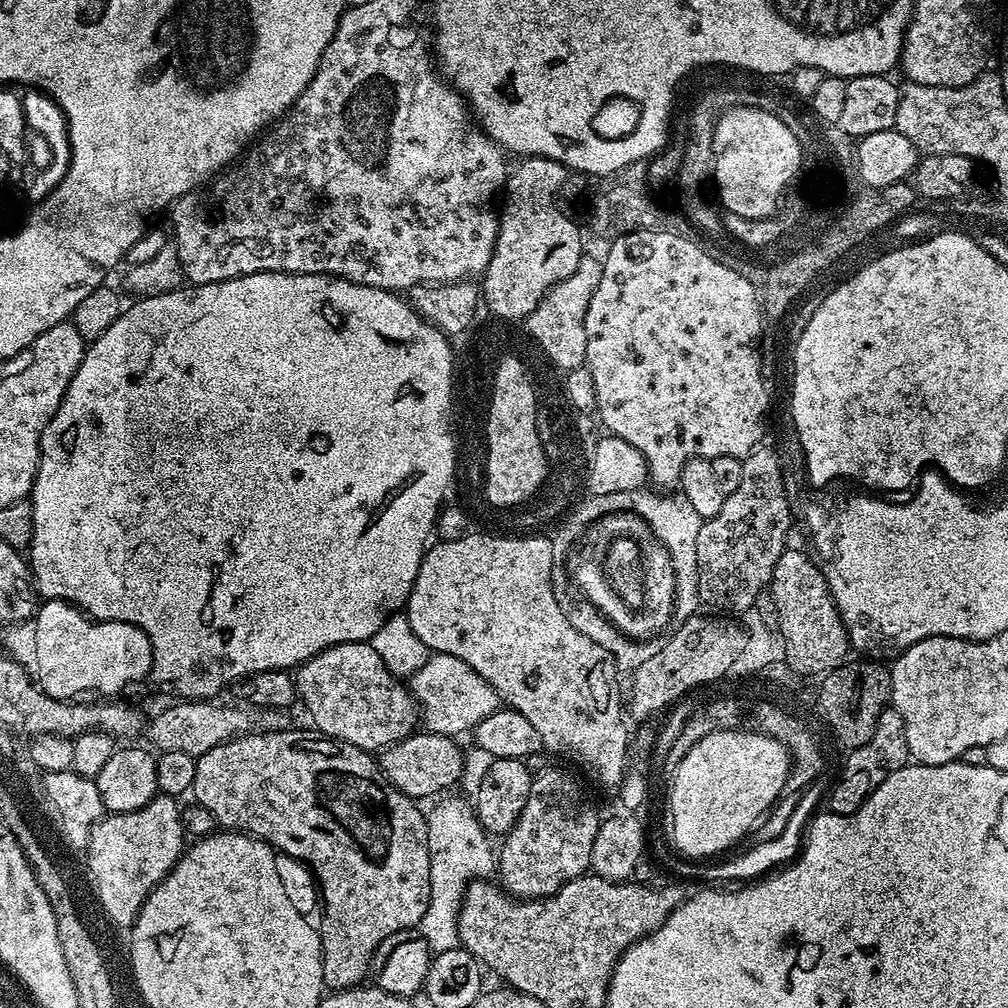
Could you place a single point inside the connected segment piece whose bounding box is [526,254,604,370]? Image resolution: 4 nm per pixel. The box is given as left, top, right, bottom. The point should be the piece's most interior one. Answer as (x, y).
(558, 323)

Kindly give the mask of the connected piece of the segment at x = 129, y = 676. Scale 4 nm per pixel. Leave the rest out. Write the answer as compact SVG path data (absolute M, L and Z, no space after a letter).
M44 600L35 613L35 683L53 699L70 700L92 690L116 694L128 684L147 679L152 671L153 650L149 636L130 623L94 621L65 600Z

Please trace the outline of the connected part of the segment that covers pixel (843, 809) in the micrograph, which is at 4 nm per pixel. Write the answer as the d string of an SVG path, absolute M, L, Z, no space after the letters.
M891 706L884 708L882 715L878 718L878 726L874 726L874 735L862 746L851 749L847 755L836 789L833 792L831 789L826 796L827 811L839 816L855 812L869 794L878 790L878 786L882 786L882 782L886 782L886 778L890 778L890 774L894 774L894 770L902 770L909 764L906 722L902 722L902 714L898 714L898 710Z

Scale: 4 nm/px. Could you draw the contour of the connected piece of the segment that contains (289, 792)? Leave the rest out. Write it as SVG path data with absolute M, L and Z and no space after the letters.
M289 726L283 732L247 732L233 740L222 742L214 746L212 750L206 750L206 754L196 757L196 769L194 770L194 782L192 783L191 799L200 804L210 814L214 814L217 825L221 829L231 830L237 834L251 834L260 837L273 849L285 852L296 860L305 860L312 867L316 880L320 883L320 896L324 899L324 917L318 920L320 934L320 965L324 975L324 987L328 990L341 988L354 988L365 983L372 967L372 955L374 950L390 934L407 932L419 925L420 919L426 914L426 906L430 902L430 846L428 845L428 822L425 813L420 813L420 808L413 797L402 794L384 777L384 773L378 767L378 760L373 753L363 752L358 746L354 746L345 740L331 738L315 738L308 740L304 732L295 732L295 727Z

